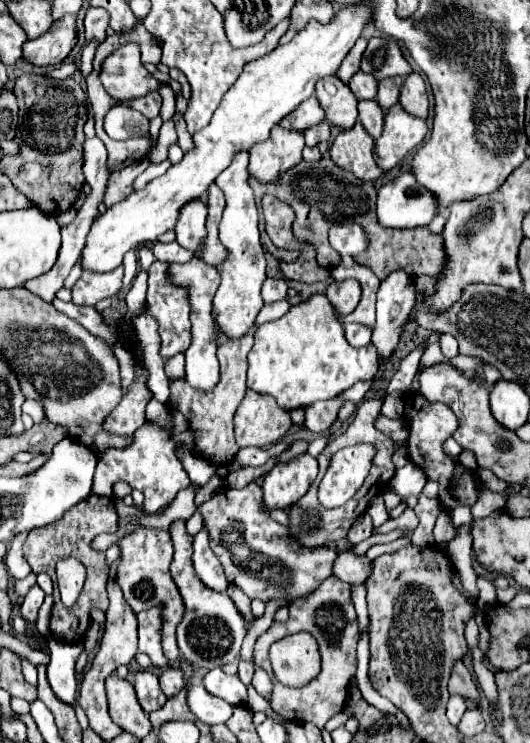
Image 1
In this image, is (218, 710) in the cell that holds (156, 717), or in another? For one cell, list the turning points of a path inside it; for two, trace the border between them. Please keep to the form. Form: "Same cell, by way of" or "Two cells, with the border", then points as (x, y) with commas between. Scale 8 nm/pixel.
Two cells, with the border (185, 688), (185, 694), (187, 695), (186, 703), (189, 712), (194, 717), (196, 717), (198, 723)

